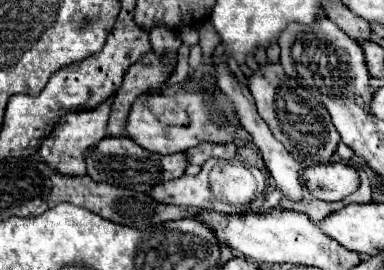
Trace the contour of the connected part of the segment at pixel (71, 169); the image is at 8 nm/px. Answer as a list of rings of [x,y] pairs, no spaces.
[[[114,98],[104,100],[98,108],[94,110],[84,110],[84,112],[68,112],[64,120],[60,120],[50,136],[42,140],[40,154],[46,164],[52,164],[60,174],[70,174],[70,176],[84,176],[86,174],[86,164],[84,164],[84,152],[98,144],[106,136],[106,124],[108,124],[108,114]]]

